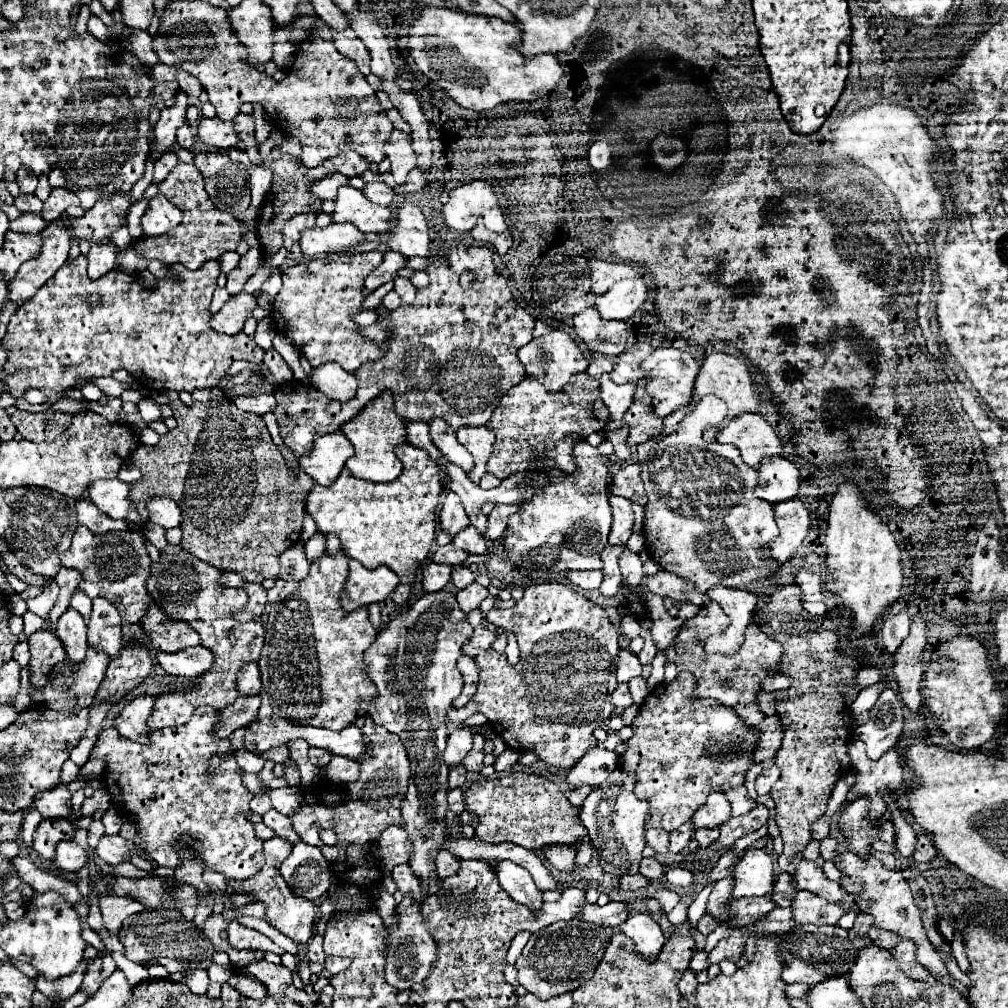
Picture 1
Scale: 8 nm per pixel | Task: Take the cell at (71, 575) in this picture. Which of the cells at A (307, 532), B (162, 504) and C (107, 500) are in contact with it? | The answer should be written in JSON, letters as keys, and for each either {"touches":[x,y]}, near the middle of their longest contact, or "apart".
{"A":"apart","B":"apart","C":"apart"}

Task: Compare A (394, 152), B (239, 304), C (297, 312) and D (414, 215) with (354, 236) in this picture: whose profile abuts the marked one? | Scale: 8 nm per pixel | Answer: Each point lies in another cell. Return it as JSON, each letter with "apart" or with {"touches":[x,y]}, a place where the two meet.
{"A":"apart","B":"apart","C":{"touches":[332,254]},"D":"apart"}

